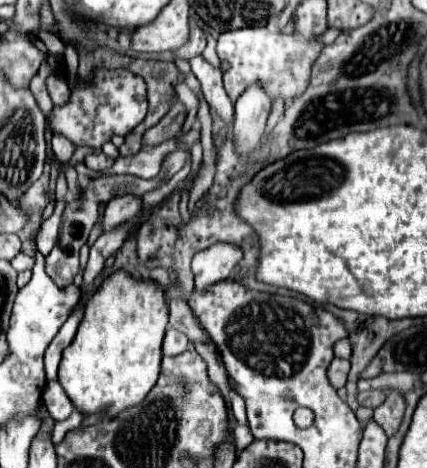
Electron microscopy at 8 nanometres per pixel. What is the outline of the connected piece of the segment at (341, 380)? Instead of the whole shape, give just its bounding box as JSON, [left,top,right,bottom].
[327,359,349,389]

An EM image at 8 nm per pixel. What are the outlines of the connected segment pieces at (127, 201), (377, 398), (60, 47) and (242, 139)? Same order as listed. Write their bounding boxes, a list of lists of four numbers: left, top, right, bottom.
[[103,195,141,233],[357,391,385,407],[38,31,65,55],[233,83,271,153]]

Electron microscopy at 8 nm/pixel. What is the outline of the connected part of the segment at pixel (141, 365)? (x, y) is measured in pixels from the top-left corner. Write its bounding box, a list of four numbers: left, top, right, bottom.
[59,273,169,419]

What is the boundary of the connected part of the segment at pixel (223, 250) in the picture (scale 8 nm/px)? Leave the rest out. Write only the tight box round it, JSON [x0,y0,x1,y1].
[193,243,241,291]

